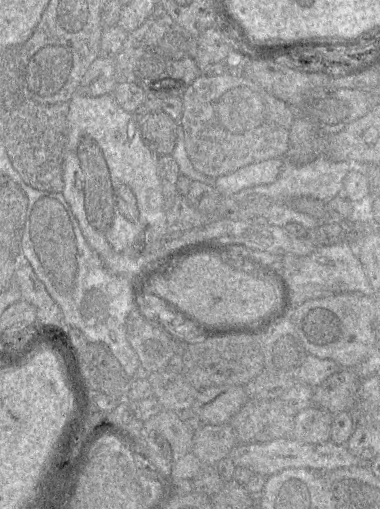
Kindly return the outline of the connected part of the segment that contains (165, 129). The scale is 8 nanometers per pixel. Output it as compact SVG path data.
M162 111L152 112L140 123L144 144L157 157L171 156L176 145L177 123Z

